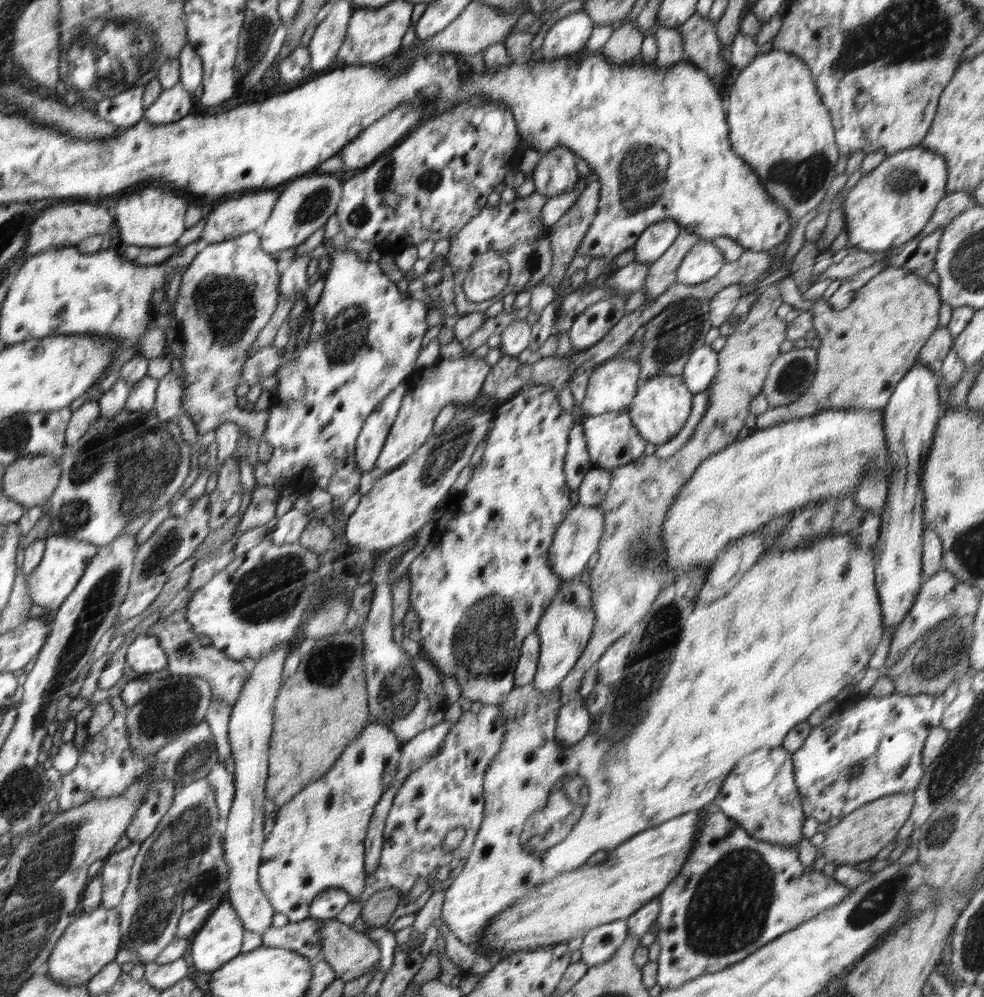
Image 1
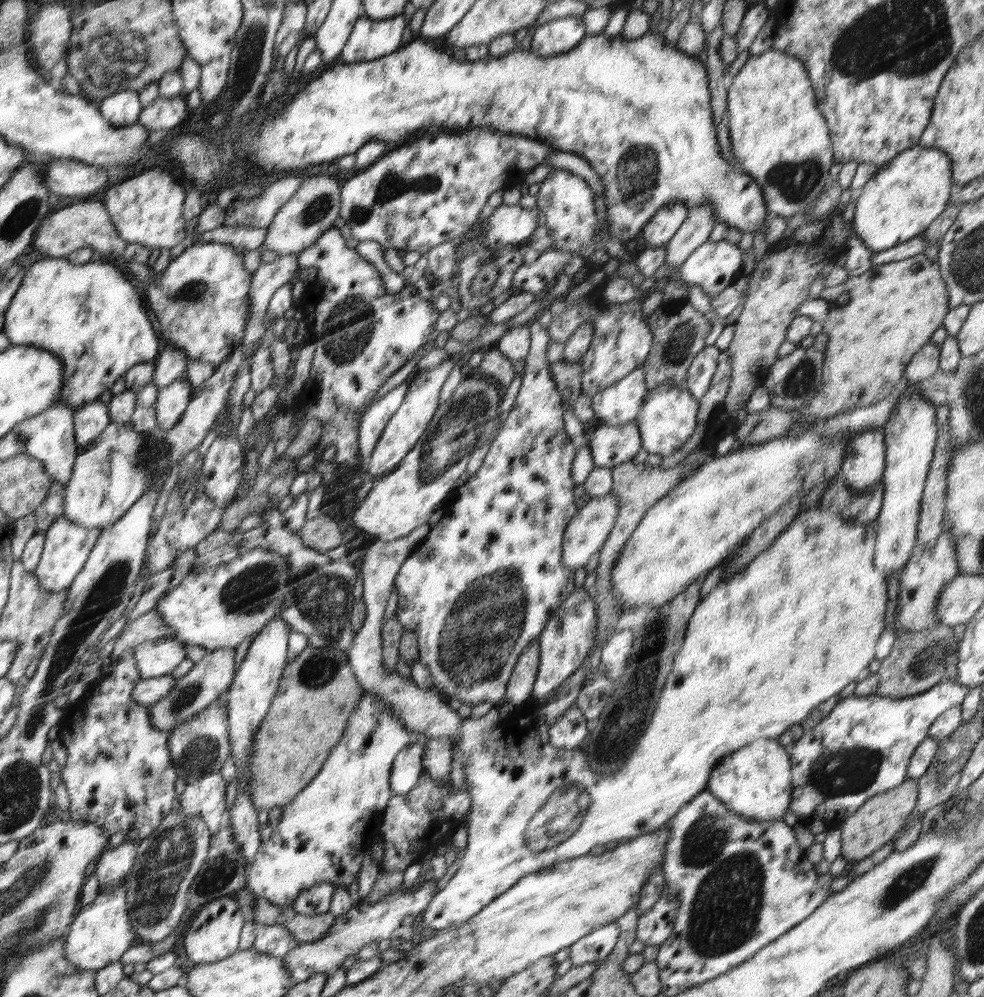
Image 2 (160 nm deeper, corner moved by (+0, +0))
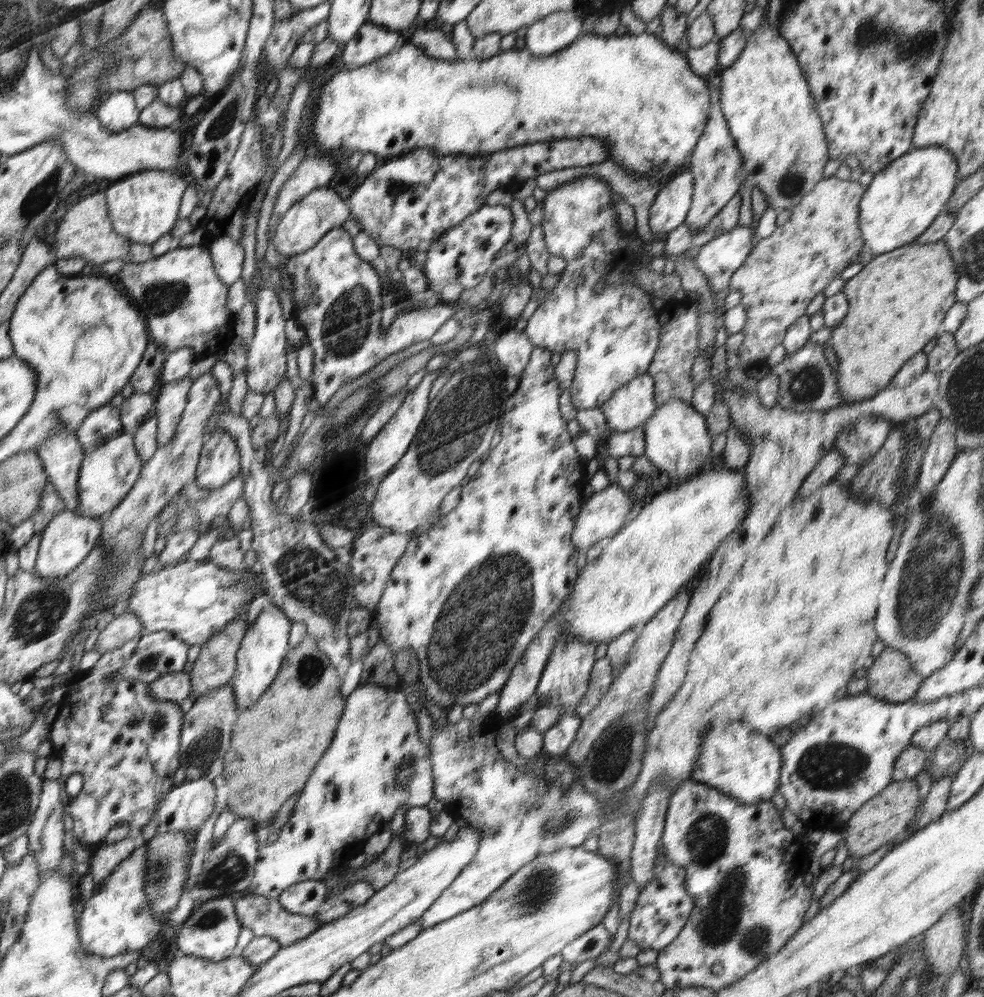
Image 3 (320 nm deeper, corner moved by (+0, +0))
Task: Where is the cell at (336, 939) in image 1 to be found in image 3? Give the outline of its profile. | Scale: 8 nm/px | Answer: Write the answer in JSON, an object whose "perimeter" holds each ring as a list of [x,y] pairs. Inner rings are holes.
{"perimeter":[[[251,893],[239,898],[236,904],[238,905],[236,912],[239,913],[239,920],[244,924],[244,928],[249,928],[254,933],[254,937],[270,936],[272,939],[277,940],[282,947],[302,940],[320,928],[318,916],[315,916],[315,914],[292,914],[285,908],[282,908],[277,899]]]}

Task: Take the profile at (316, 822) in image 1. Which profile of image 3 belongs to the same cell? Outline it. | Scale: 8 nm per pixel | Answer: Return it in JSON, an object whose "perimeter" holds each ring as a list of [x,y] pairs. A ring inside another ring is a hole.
{"perimeter":[[[367,684],[358,686],[348,697],[348,708],[344,708],[344,720],[340,720],[340,732],[327,748],[320,760],[320,768],[311,774],[307,785],[300,792],[294,812],[281,828],[277,840],[261,846],[257,853],[254,878],[248,888],[250,894],[277,899],[286,888],[303,880],[321,880],[330,870],[337,870],[346,861],[344,850],[360,840],[370,838],[380,828],[391,824],[400,807],[424,807],[434,798],[431,750],[418,735],[417,718],[408,707],[405,693],[401,689]],[[405,756],[413,756],[414,769],[408,786],[398,788],[399,772]]]}

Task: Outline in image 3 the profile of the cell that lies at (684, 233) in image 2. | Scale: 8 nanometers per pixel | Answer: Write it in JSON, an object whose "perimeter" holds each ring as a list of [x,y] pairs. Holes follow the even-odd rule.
{"perimeter":[[[712,92],[710,113],[694,150],[692,151],[689,170],[693,173],[693,197],[685,223],[696,234],[718,211],[737,193],[745,180],[742,170],[743,159],[735,147],[735,140],[729,131],[727,121],[720,111],[720,95]]]}

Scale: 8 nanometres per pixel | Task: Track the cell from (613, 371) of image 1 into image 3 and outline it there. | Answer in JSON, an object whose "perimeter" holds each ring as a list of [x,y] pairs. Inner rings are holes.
{"perimeter":[[[644,373],[619,388],[601,406],[610,430],[626,432],[643,427],[652,418],[657,407],[654,384],[652,377]]]}

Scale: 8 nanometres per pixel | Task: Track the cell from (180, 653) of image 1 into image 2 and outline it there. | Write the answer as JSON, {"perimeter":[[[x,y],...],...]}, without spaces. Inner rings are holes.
{"perimeter":[[[152,609],[141,617],[135,618],[121,630],[119,638],[113,644],[111,656],[116,657],[127,648],[134,649],[142,641],[162,637],[176,640],[175,630],[162,620],[157,610]]]}

